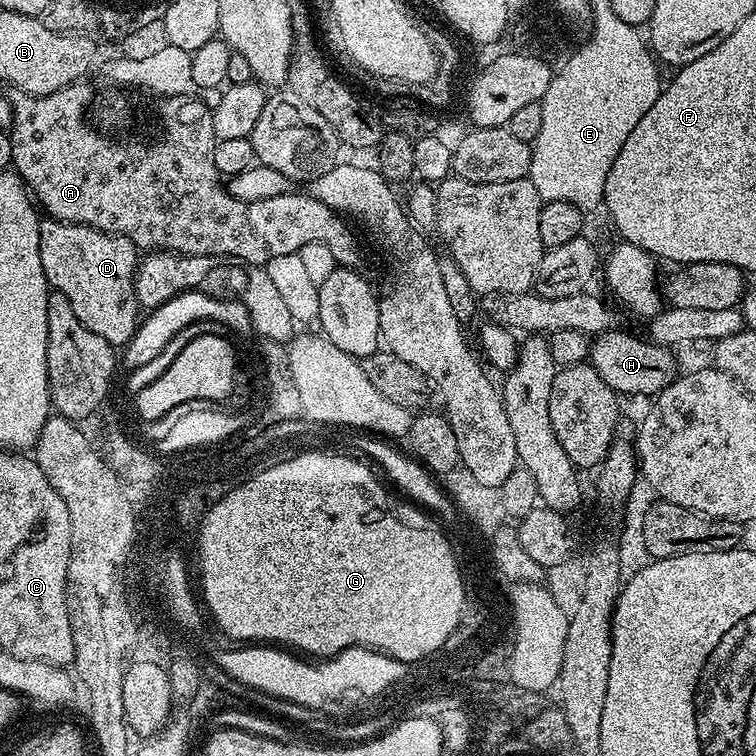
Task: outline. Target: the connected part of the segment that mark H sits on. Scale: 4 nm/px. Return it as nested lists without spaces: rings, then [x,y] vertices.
[[[598,332],[591,337],[592,349],[588,351],[588,360],[592,369],[621,397],[648,396],[655,398],[664,388],[670,386],[678,377],[676,356],[671,347],[653,344],[651,339],[639,340],[628,332]]]

